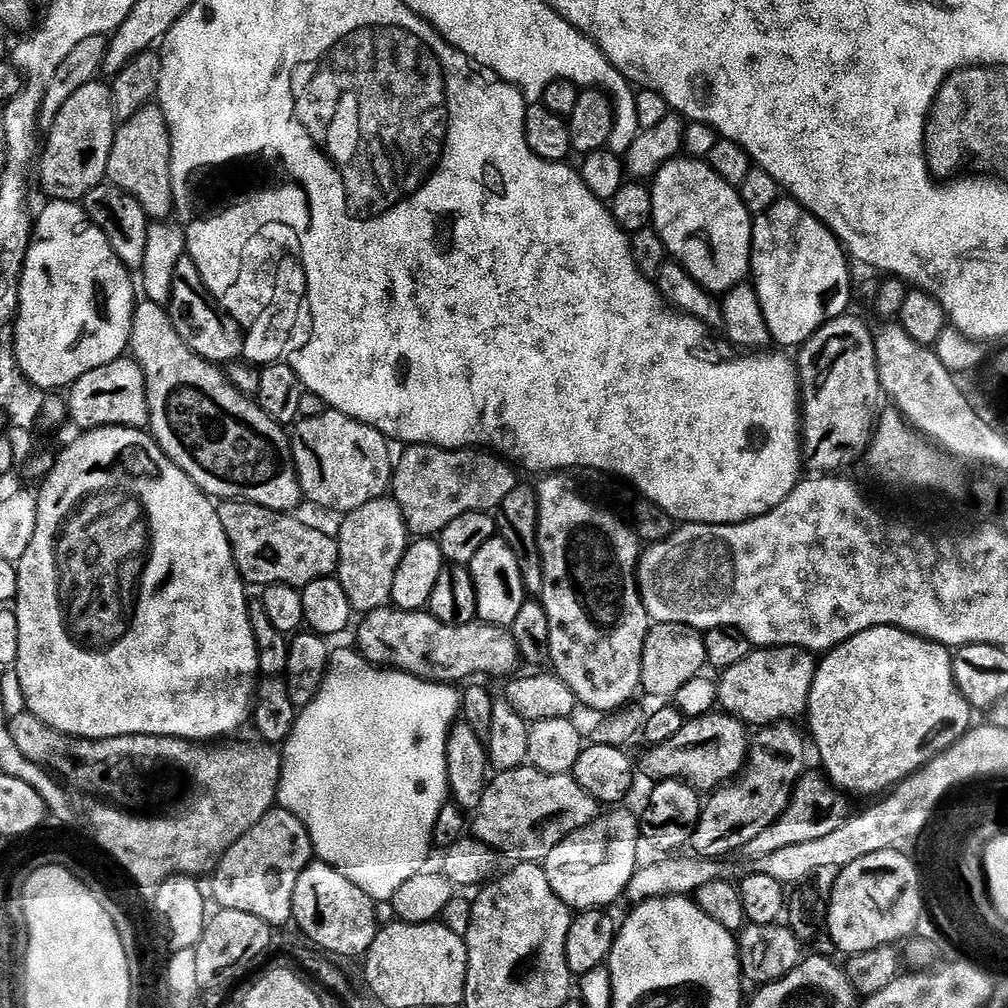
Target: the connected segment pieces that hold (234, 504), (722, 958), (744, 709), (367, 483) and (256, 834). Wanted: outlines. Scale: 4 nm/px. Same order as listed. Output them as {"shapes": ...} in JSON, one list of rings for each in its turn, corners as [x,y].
{"shapes":[[[[225,499],[216,504],[216,510],[232,547],[237,569],[249,585],[284,584],[302,590],[310,582],[337,575],[339,542],[335,535],[327,536],[322,529],[295,520],[295,515],[273,510],[263,503],[248,503]]],[[[658,896],[644,900],[631,909],[633,912],[619,925],[616,938],[640,940],[640,989],[644,995],[660,985],[680,984],[680,980],[700,980],[712,992],[712,980],[724,980],[724,972],[741,972],[740,946],[737,937],[710,915],[704,913],[695,899],[687,896]]],[[[756,648],[719,673],[716,684],[719,707],[748,726],[768,726],[771,720],[803,717],[808,711],[808,694],[817,663],[817,657],[806,648]]],[[[335,410],[323,411],[324,412],[318,413],[317,416],[308,416],[296,420],[298,427],[300,427],[300,431],[297,432],[296,435],[298,462],[300,463],[301,480],[303,480],[304,488],[307,488],[307,493],[304,495],[303,499],[307,501],[308,504],[317,504],[320,508],[333,508],[333,510],[339,512],[339,514],[345,514],[355,510],[356,507],[364,506],[366,502],[370,502],[372,499],[378,499],[385,495],[386,477],[390,472],[390,460],[388,464],[388,447],[390,447],[390,444],[378,429],[371,428],[368,424],[363,424],[361,420],[355,420]]],[[[273,806],[257,822],[252,829],[244,834],[226,850],[219,864],[211,873],[212,896],[217,905],[226,910],[242,910],[242,914],[254,914],[254,918],[262,918],[262,922],[273,926],[293,923],[292,902],[294,900],[294,886],[302,874],[302,870],[313,863],[314,853],[311,836],[306,826],[294,814],[281,806]]]]}

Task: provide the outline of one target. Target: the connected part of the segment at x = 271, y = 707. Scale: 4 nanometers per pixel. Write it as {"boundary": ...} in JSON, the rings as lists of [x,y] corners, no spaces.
{"boundary":[[[254,598],[249,601],[249,620],[251,622],[251,626],[253,628],[255,640],[257,642],[257,650],[259,652],[259,675],[263,678],[257,683],[256,687],[256,696],[254,702],[254,709],[252,712],[252,724],[255,724],[259,734],[263,737],[260,737],[265,743],[268,744],[280,744],[285,741],[288,737],[292,726],[294,725],[295,717],[296,717],[296,707],[290,700],[289,696],[289,685],[284,682],[276,682],[274,680],[278,679],[280,676],[283,677],[285,670],[287,669],[288,662],[288,654],[287,654],[287,639],[285,635],[278,631],[278,629],[273,626],[272,622],[270,622],[267,614],[262,609],[262,601],[261,599]]]}

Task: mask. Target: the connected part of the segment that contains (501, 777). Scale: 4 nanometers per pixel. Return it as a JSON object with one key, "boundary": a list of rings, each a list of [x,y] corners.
{"boundary":[[[521,766],[511,768],[509,772],[497,771],[495,775],[496,777],[493,775],[487,781],[484,793],[481,794],[481,804],[474,811],[474,836],[495,849],[501,857],[509,856],[512,862],[543,862],[550,850],[558,846],[558,842],[562,842],[579,828],[586,827],[598,814],[597,801],[587,796],[570,774],[544,773],[531,766]]]}

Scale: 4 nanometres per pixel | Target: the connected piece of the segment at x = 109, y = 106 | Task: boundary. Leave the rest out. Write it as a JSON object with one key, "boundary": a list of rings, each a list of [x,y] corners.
{"boundary":[[[91,82],[74,91],[66,98],[58,110],[51,128],[47,129],[48,141],[40,156],[40,184],[44,187],[45,197],[53,200],[83,201],[84,196],[105,183],[107,163],[110,162],[111,148],[114,146],[118,117],[113,103],[113,89],[106,83]]]}

